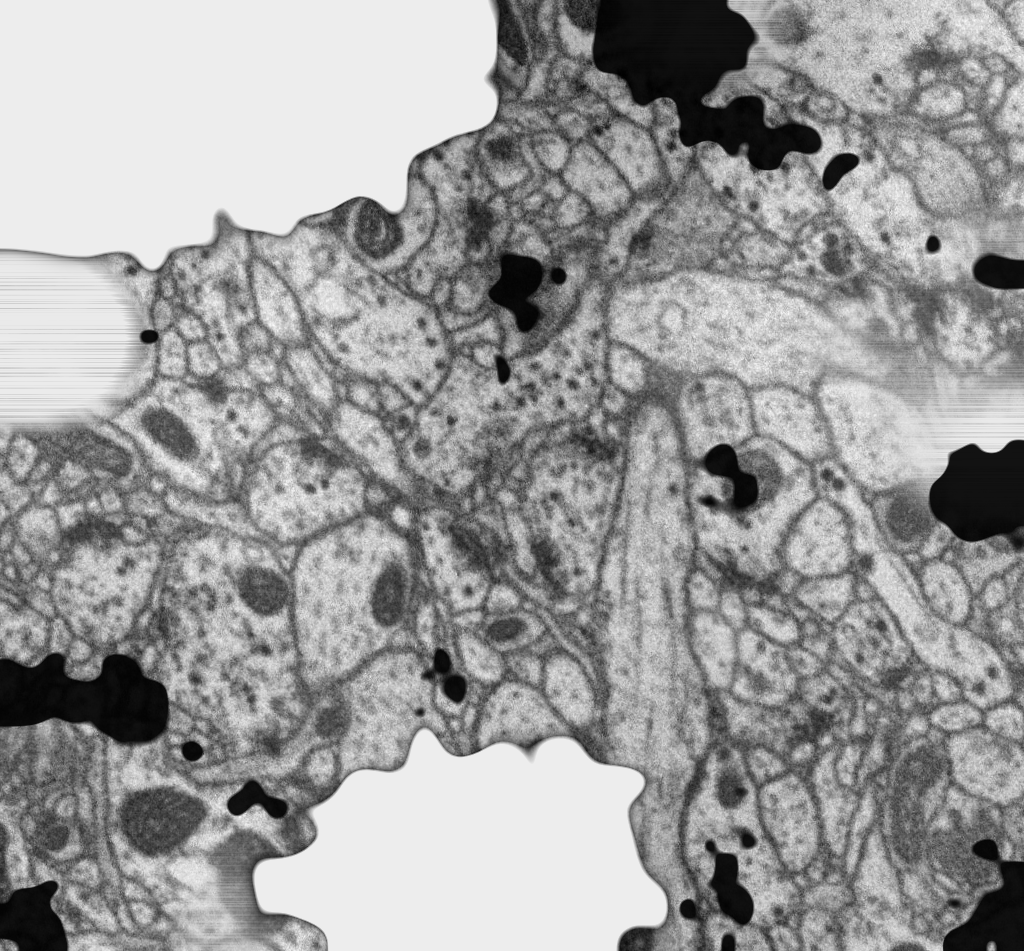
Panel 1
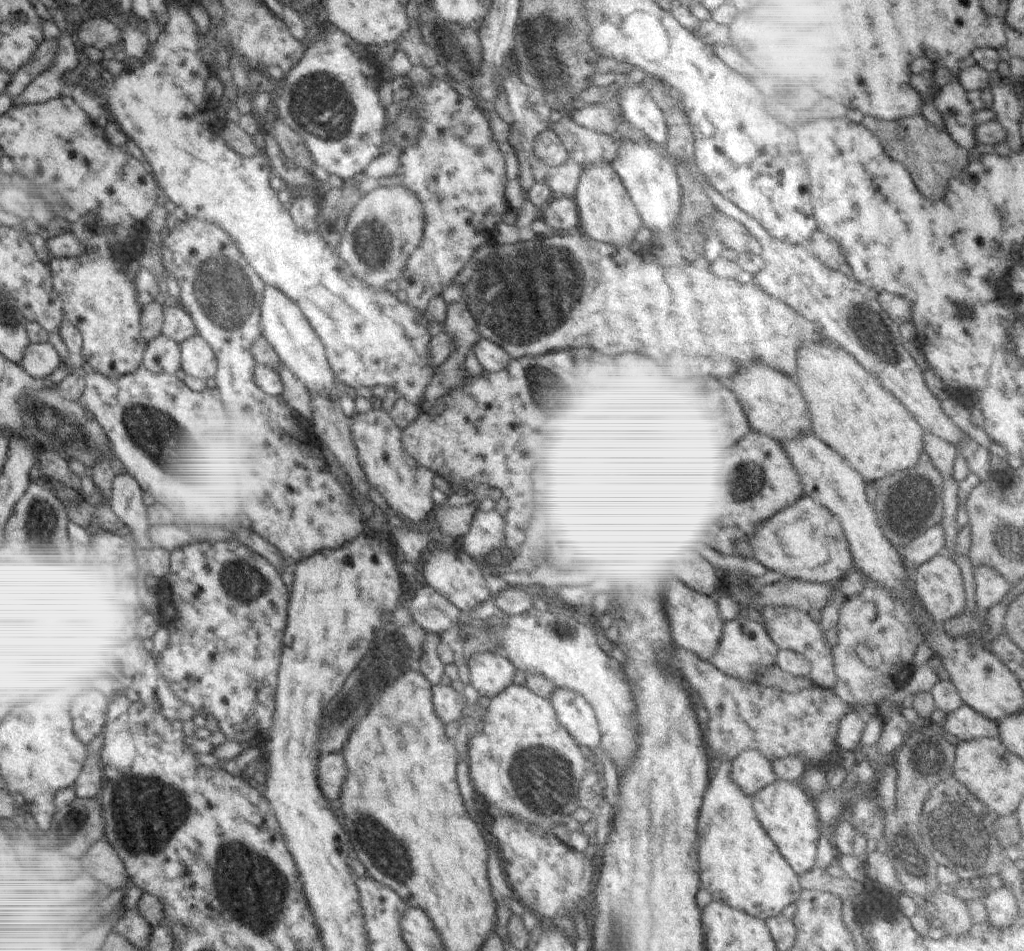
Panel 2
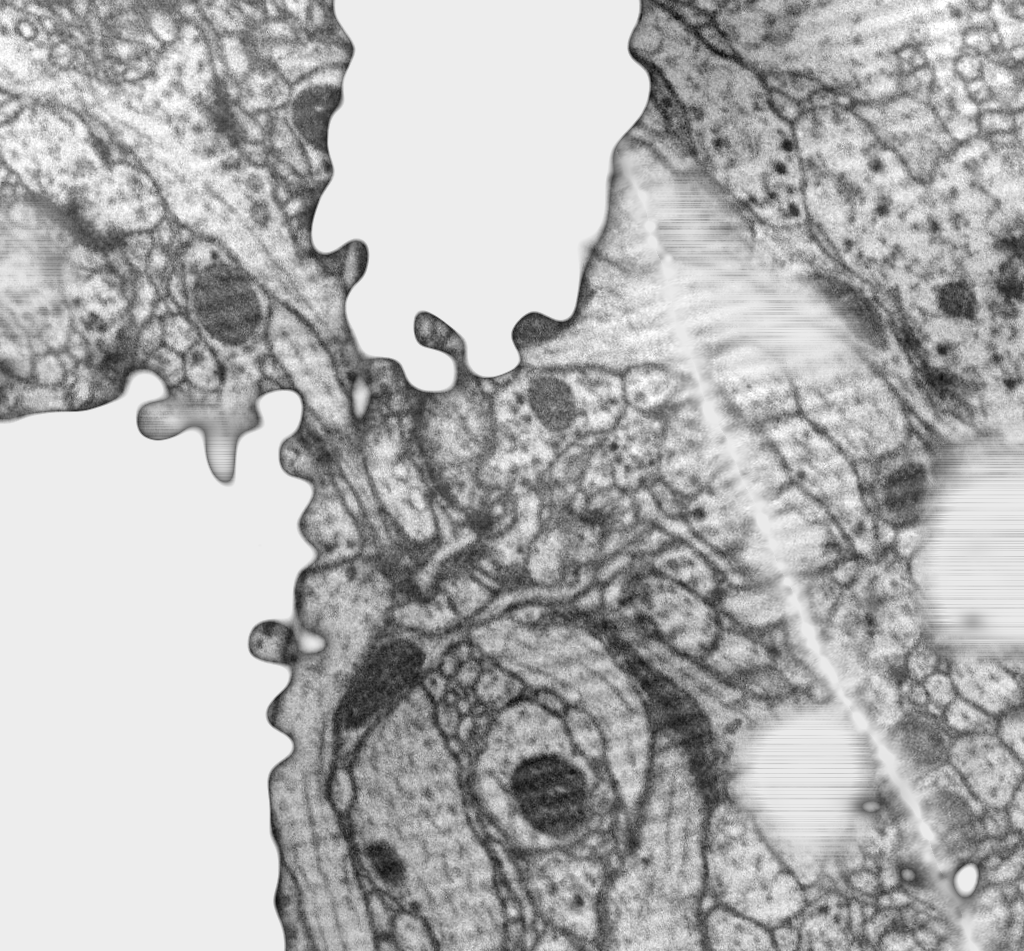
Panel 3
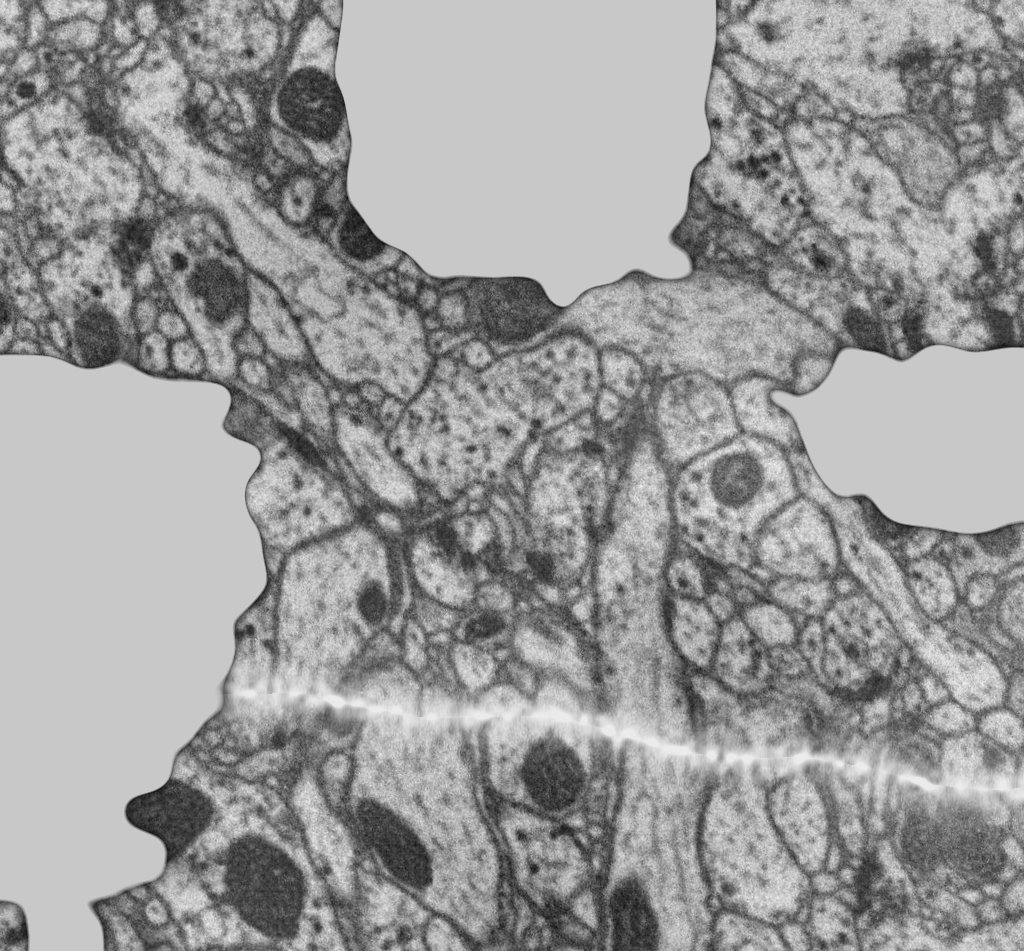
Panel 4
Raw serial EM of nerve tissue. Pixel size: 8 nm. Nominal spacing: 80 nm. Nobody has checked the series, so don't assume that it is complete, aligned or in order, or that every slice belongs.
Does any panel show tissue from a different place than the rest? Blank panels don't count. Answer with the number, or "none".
none

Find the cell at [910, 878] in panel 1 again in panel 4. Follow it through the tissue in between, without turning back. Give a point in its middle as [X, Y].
[932, 895]

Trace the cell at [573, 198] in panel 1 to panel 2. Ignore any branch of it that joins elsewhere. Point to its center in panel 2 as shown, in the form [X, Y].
[562, 214]

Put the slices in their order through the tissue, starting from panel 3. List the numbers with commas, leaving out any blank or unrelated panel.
3, 2, 4, 1

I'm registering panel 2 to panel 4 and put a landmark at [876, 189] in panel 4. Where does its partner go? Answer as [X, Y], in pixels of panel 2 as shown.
[888, 190]

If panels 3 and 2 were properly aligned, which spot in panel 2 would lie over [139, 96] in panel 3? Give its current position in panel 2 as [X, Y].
[134, 85]

